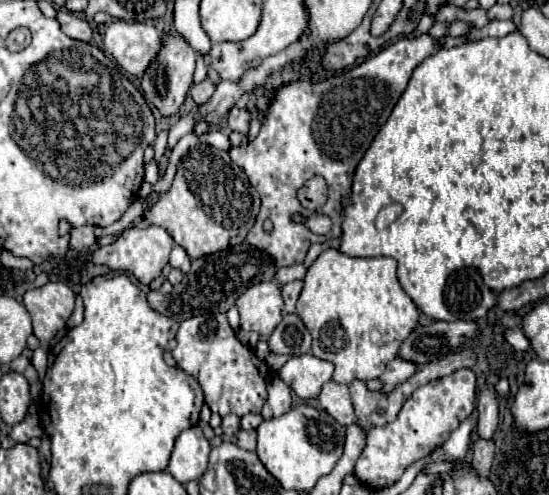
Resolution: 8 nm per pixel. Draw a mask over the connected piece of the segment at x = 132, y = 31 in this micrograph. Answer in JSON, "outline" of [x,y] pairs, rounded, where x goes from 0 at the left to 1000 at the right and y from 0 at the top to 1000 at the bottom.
{"outline":[[[208,42],[193,59],[189,99],[222,139],[255,156],[277,119],[284,119],[295,87],[291,75],[295,67],[281,51]]]}

